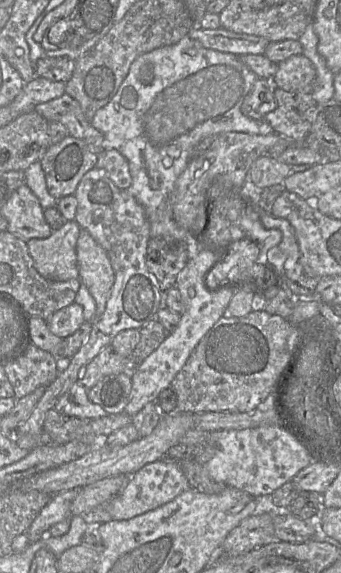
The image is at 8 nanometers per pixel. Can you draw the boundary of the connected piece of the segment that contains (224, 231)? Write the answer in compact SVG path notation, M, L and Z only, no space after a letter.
M228 195L211 200L208 205L208 222L204 231L198 236L201 248L216 250L228 247L230 243L240 238L248 238L259 245L260 254L256 263L268 267L267 254L269 250L279 245L282 233L274 232L277 229L265 228L259 218L256 207L239 195Z

